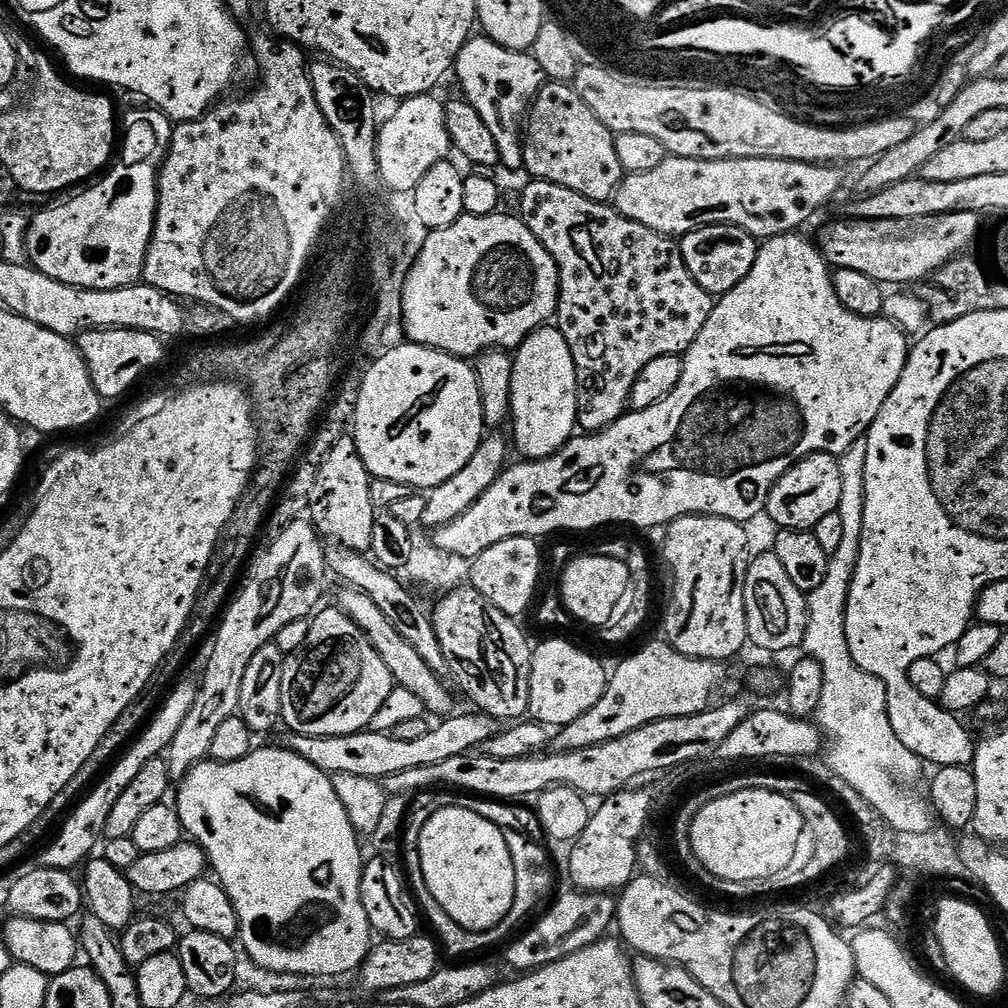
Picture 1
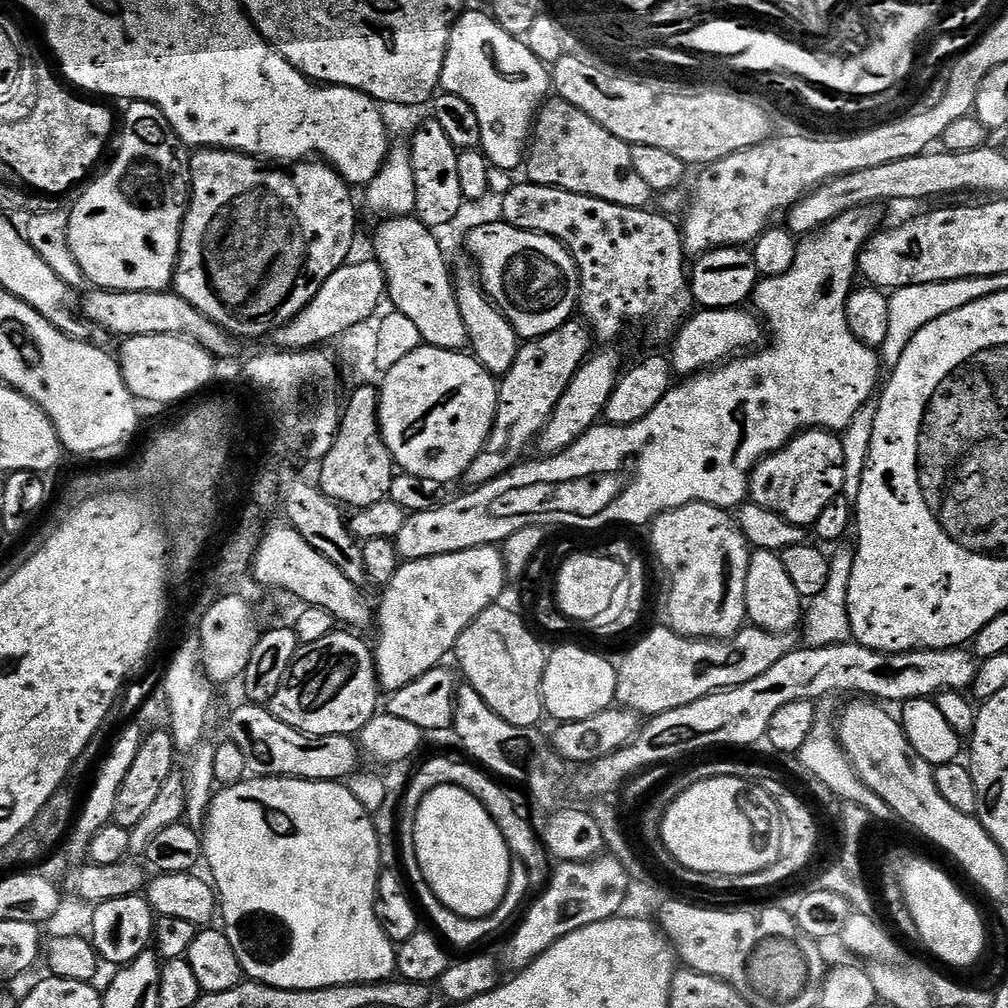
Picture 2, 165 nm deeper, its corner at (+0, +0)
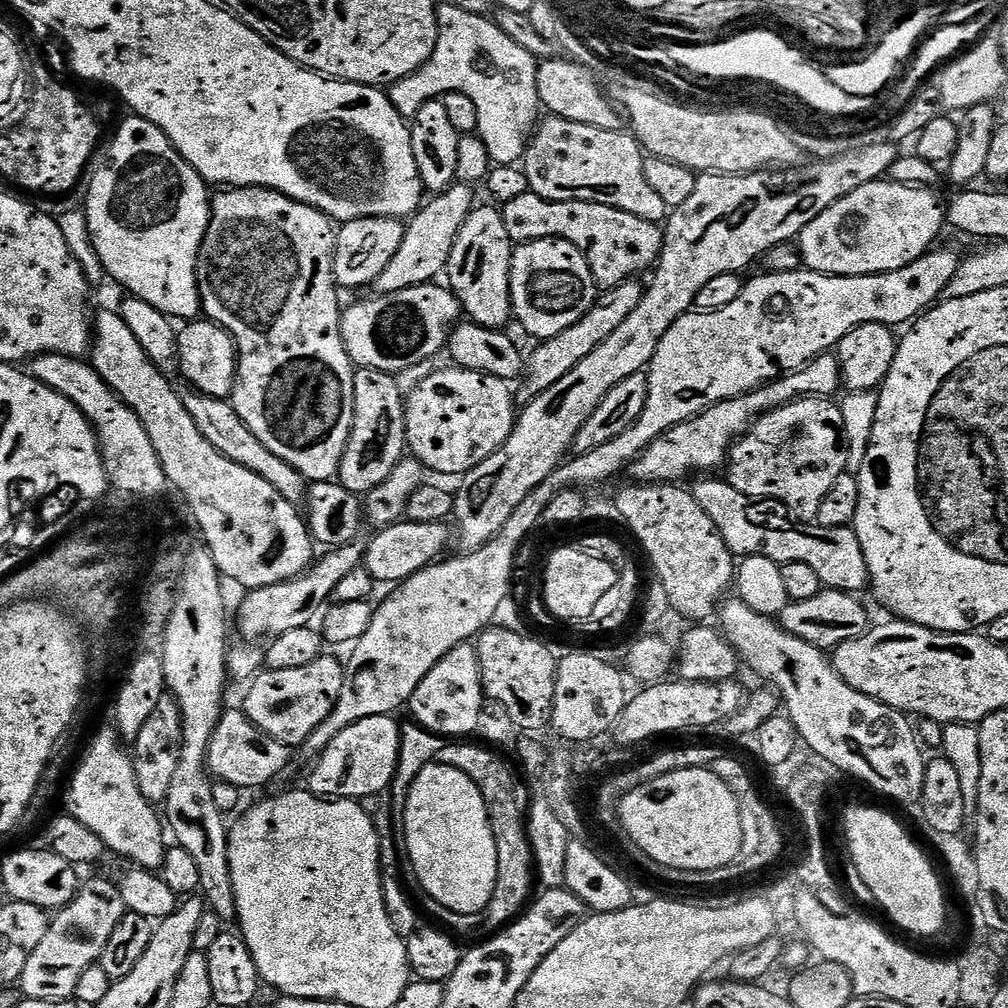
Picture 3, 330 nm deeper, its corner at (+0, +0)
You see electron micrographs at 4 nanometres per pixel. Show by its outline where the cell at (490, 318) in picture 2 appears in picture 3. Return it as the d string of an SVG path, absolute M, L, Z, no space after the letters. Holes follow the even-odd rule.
M473 207L472 213L454 242L454 250L446 269L447 287L460 299L463 313L471 323L481 328L507 329L508 319L513 319L510 270L514 245L510 234L506 234L506 222L502 222L500 208Z

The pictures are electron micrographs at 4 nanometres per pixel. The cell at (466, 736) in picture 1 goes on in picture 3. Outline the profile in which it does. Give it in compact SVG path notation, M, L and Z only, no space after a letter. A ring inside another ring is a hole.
M225 711L212 735L208 747L208 770L217 781L233 784L235 788L260 788L284 772L288 764L289 745L270 738L258 726L254 726L243 711Z

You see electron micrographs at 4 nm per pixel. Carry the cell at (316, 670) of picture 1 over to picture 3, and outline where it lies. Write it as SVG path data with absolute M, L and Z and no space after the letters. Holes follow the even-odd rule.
M331 654L319 656L310 666L298 666L298 670L264 670L251 681L252 689L242 711L270 738L289 746L300 746L336 708L345 679L345 665L343 668Z

